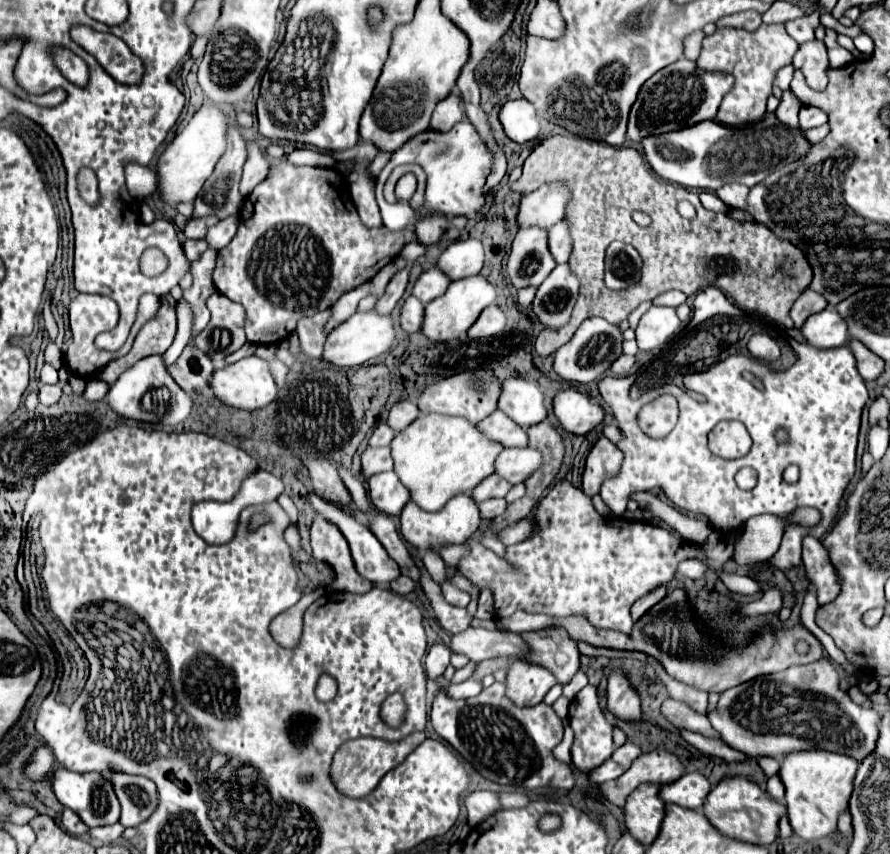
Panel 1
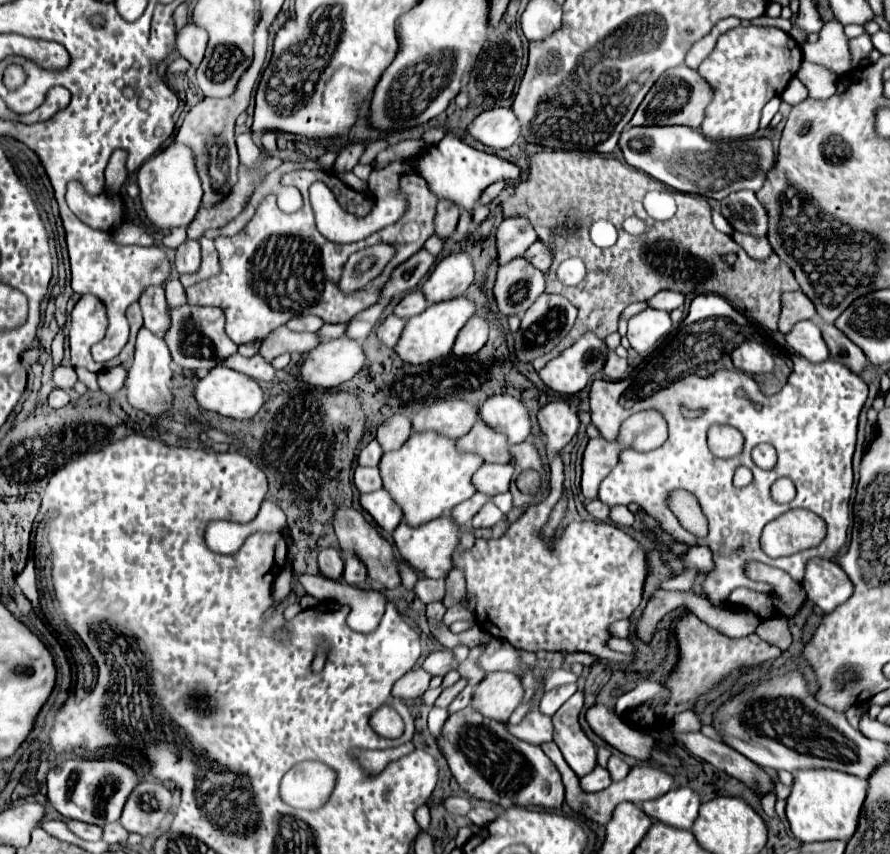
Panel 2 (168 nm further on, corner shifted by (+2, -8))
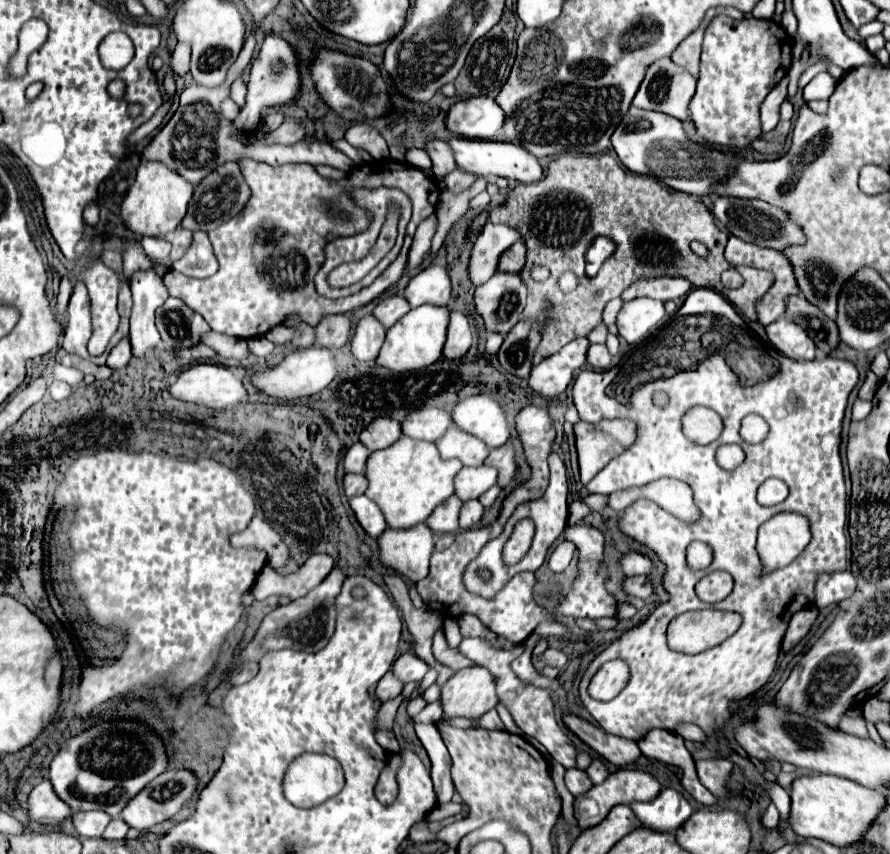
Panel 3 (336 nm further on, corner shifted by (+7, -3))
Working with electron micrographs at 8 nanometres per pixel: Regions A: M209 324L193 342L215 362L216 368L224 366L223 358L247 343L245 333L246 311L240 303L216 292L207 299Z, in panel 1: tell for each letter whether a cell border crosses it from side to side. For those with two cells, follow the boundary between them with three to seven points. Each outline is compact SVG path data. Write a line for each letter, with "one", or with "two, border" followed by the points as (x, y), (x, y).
A: one

